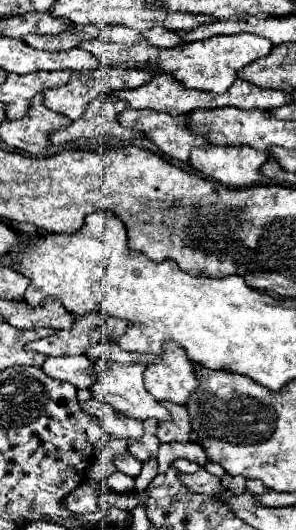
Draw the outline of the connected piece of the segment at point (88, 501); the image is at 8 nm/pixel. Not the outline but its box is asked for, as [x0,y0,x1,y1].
[66,483,110,513]

